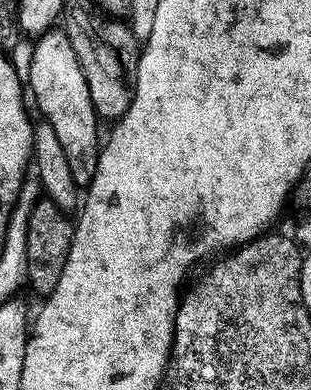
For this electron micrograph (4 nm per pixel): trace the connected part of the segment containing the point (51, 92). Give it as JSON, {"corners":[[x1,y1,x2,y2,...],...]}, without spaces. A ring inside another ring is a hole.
{"corners":[[53,27,35,38,32,58,28,61,28,77,26,73,26,89,36,100,40,108,40,117,48,121,58,135,59,146,62,147,66,161,70,165,70,173,78,187,86,187,92,181,96,164,100,158,102,144,96,109,92,106,90,93,86,87,86,75,82,75,82,67,63,28]]}

